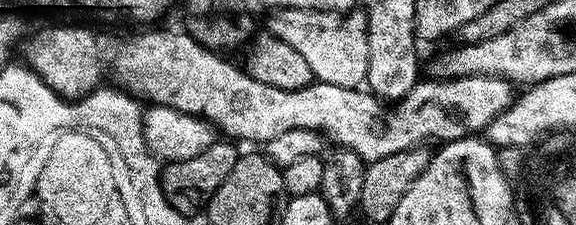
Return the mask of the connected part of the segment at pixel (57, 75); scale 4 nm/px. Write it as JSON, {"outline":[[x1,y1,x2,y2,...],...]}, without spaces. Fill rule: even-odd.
{"outline":[[48,26,45,30,40,30,36,34,36,38,32,38,28,42,28,58,26,58,27,65,35,70,36,74,43,79,44,83,51,87,56,94,63,95,64,98,75,100,77,98,84,98,87,94,92,93,94,90,101,89,103,78,113,78,117,87,123,88,127,93,135,96,137,99,145,100,147,103,155,104,158,106,169,106,175,110,186,112,187,114,194,114,199,118,205,118,207,122,211,122,213,127,225,130,227,137,232,140,236,138,245,138,248,142,260,142,260,144,267,144,270,140,274,140,274,136,278,136,281,132,291,132,293,128,306,128,307,130,318,130,323,132,329,141,334,143,337,147,345,150,354,150,362,156,364,162,370,163,374,160,382,160,382,156,394,156,394,152,402,150,409,150,411,146,418,146,421,144,443,144,445,142,453,142,459,138,466,138,469,136,479,135,485,131,489,124,494,120,494,116,498,116,509,106,514,100,513,83,506,78,499,77,495,74,475,74,474,76,462,76,461,78,434,78,429,77,428,82,425,80,418,80,414,84,414,88,405,98,401,98,395,104,385,104,381,99,377,98,375,94,369,92,364,88,357,88,351,90,350,88,342,88,338,84,326,84,319,80,313,82,306,88,298,88,297,90,283,90,282,88,274,88,274,84,262,84,262,80,254,80,247,69,235,66,232,62,227,62,227,57,221,56,217,51,208,49,203,46,198,40,194,40,192,35,180,30,152,30,156,28,148,28,145,34,136,34,133,38,119,38,116,34,95,34,88,26]]}

